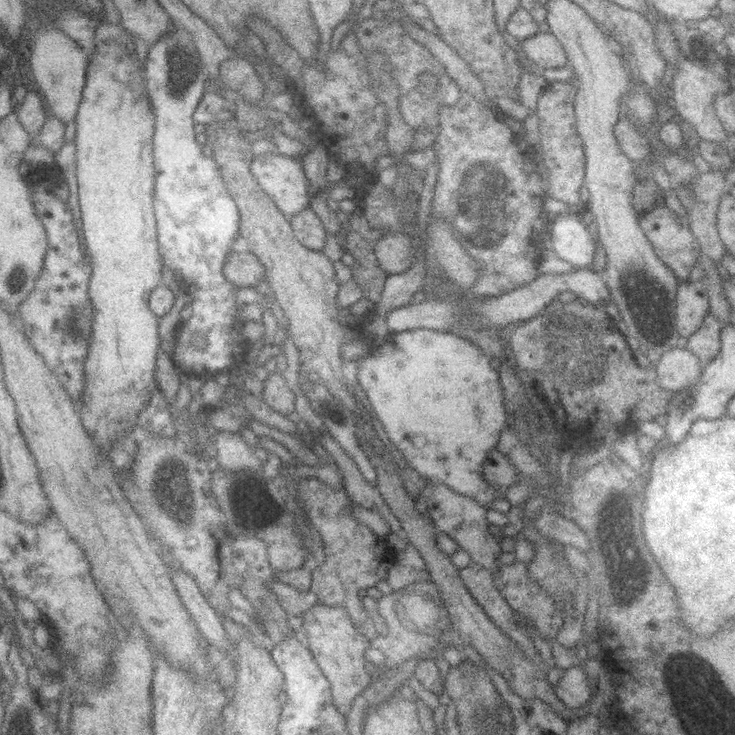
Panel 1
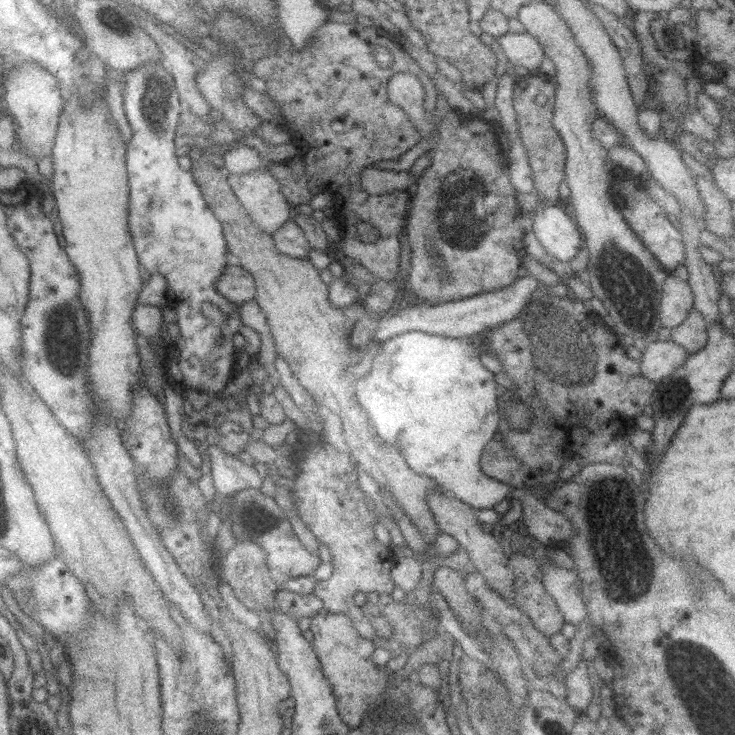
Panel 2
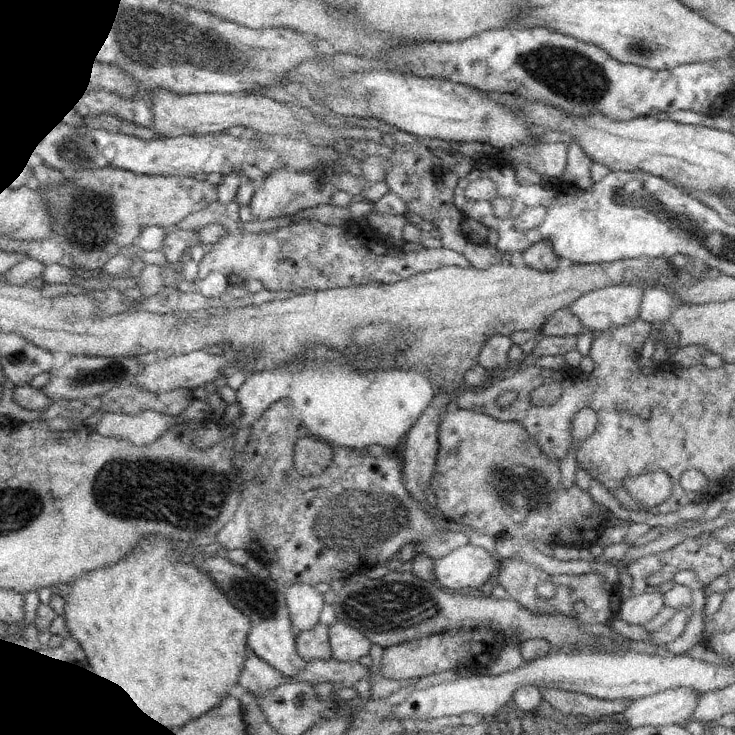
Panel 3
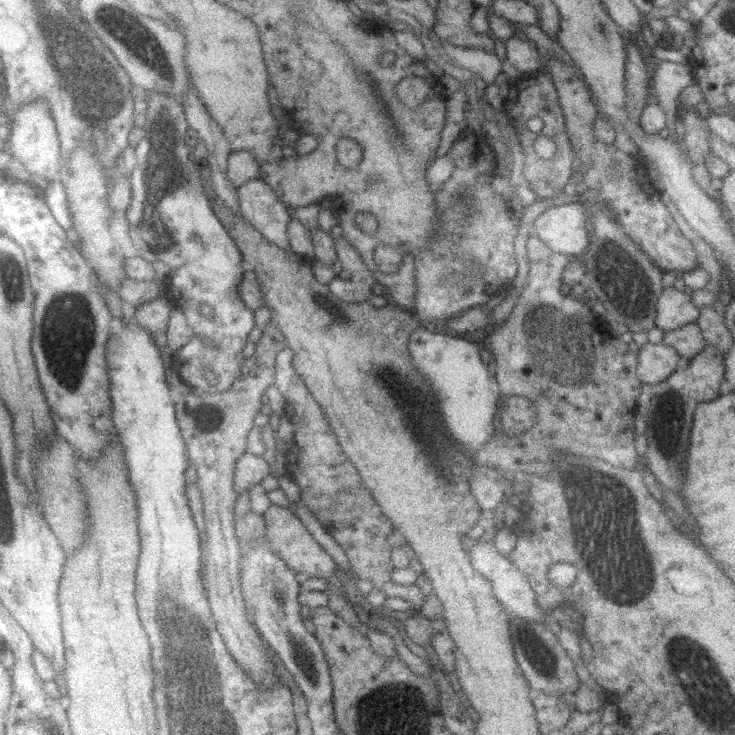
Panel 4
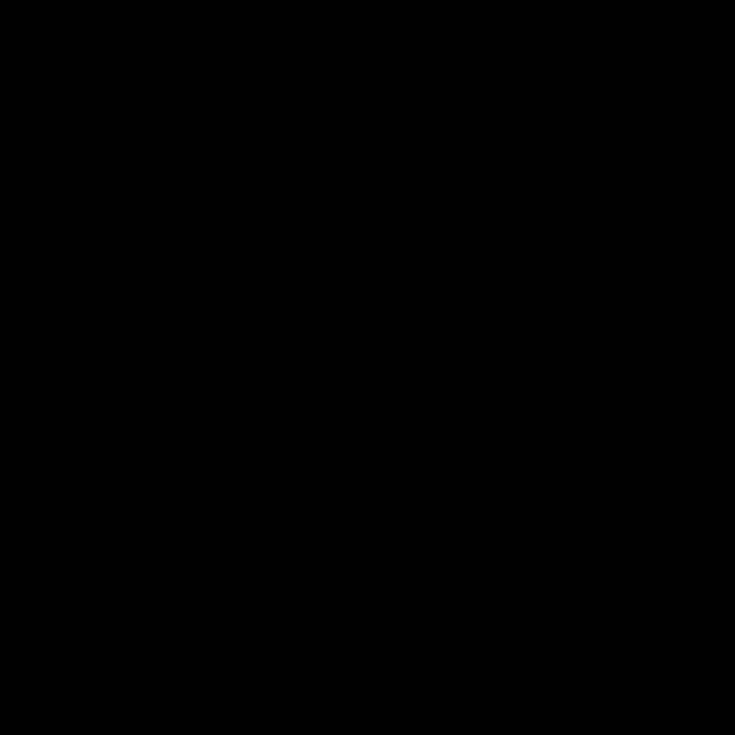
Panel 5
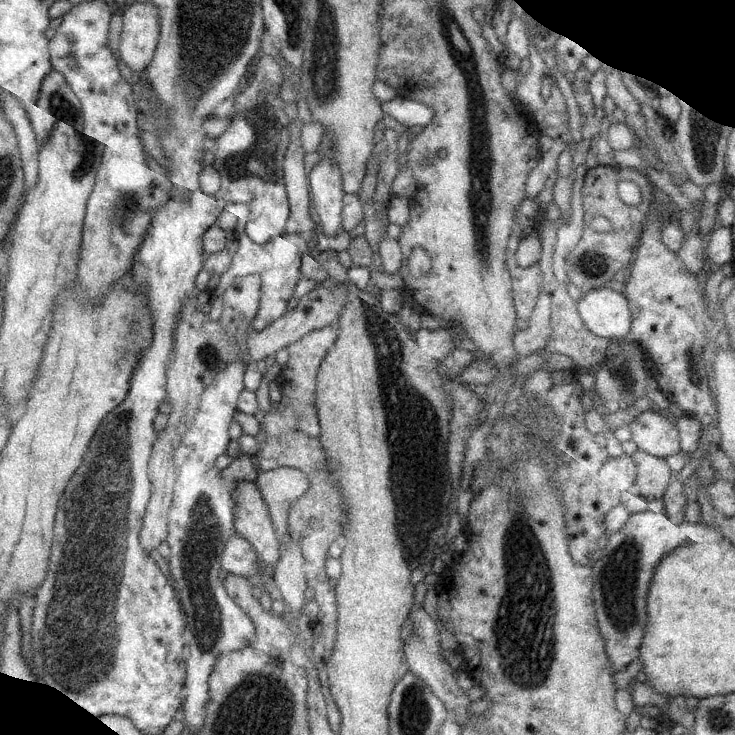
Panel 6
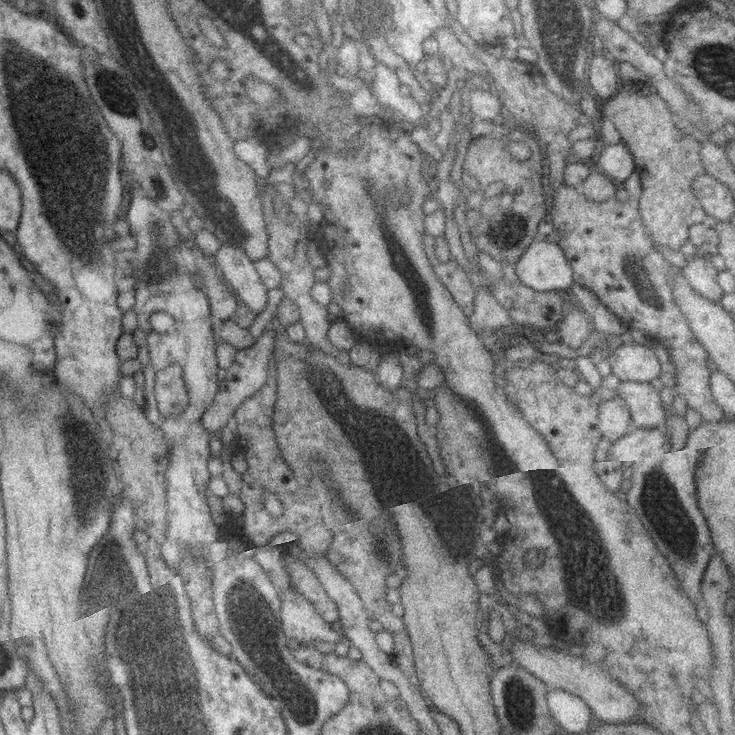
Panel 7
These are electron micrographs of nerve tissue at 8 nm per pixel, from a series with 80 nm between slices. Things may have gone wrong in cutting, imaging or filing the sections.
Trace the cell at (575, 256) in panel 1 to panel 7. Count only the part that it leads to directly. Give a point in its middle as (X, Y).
(542, 267)

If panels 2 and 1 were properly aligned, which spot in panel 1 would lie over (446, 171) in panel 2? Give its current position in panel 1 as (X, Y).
(468, 170)

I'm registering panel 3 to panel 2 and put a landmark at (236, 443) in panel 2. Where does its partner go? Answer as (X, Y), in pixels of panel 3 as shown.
(402, 186)

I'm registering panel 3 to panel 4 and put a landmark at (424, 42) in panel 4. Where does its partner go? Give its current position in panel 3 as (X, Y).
(691, 522)

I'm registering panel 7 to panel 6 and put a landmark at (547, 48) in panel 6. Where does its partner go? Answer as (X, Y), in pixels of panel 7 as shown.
(384, 47)

